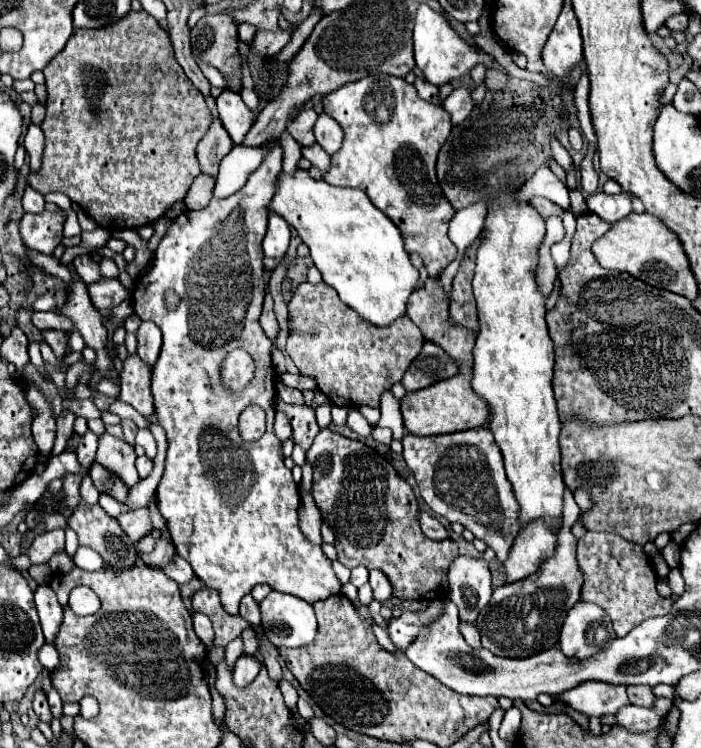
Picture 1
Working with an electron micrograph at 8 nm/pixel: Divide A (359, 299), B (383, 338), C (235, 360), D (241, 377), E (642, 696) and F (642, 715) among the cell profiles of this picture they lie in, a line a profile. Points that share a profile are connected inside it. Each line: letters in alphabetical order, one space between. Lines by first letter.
A
B
C D
E
F

